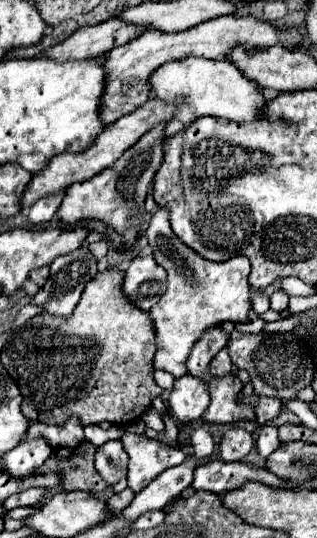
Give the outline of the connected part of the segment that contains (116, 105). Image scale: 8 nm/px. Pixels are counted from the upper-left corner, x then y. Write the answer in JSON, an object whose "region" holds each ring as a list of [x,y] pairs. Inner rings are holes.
{"region":[[[220,16],[220,18],[212,18],[208,22],[202,22],[186,32],[178,32],[178,34],[158,34],[156,30],[146,30],[142,36],[130,40],[124,46],[118,46],[114,50],[110,50],[106,54],[106,62],[104,62],[104,92],[100,98],[100,120],[106,124],[116,122],[118,118],[122,118],[124,114],[134,112],[138,106],[142,106],[148,96],[150,96],[150,88],[146,86],[146,78],[150,78],[150,74],[162,66],[162,62],[172,62],[172,60],[184,60],[188,56],[202,56],[202,58],[224,58],[234,46],[242,44],[246,48],[268,48],[272,44],[284,44],[286,48],[294,48],[300,42],[300,36],[296,30],[288,30],[282,32],[278,28],[274,28],[268,22],[260,22],[254,16]]]}

